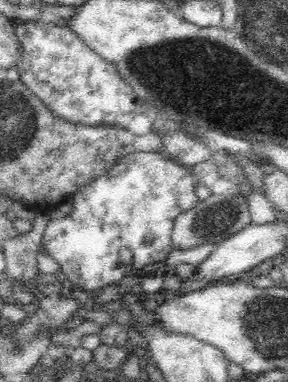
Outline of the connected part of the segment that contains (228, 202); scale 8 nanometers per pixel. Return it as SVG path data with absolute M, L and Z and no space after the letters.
M211 194L207 200L201 200L197 202L195 208L186 210L181 213L174 220L173 230L172 230L172 246L173 248L181 248L181 250L189 250L189 248L195 248L199 244L205 243L219 243L224 238L229 238L232 234L239 232L242 228L249 226L252 223L252 218L250 215L250 208L248 204L248 198L242 194L242 196L229 197L227 195L217 195Z

